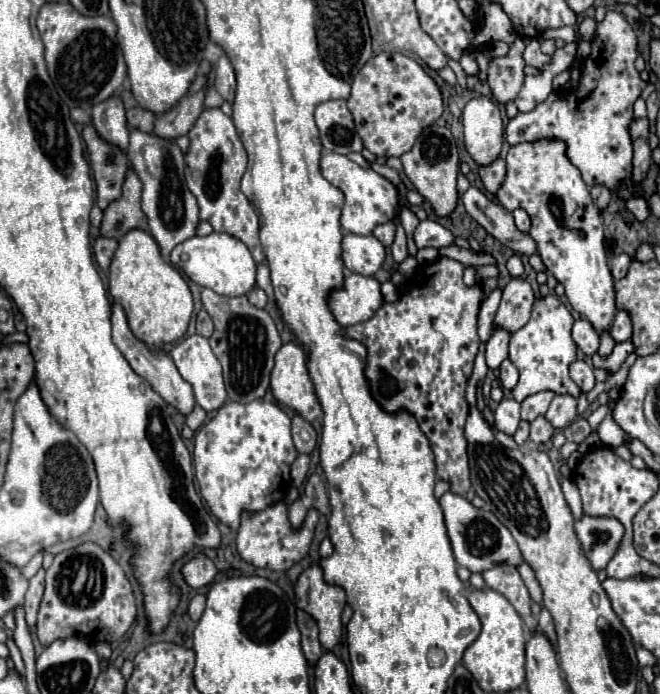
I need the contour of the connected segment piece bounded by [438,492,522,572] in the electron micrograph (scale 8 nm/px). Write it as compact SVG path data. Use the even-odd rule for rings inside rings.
M446 492L438 502L444 510L444 520L446 520L448 536L452 542L454 558L460 566L468 568L470 572L484 572L484 570L488 570L496 564L504 564L504 562L510 566L522 564L518 544L514 542L508 528L492 512L478 510L464 496L458 496L452 492Z

